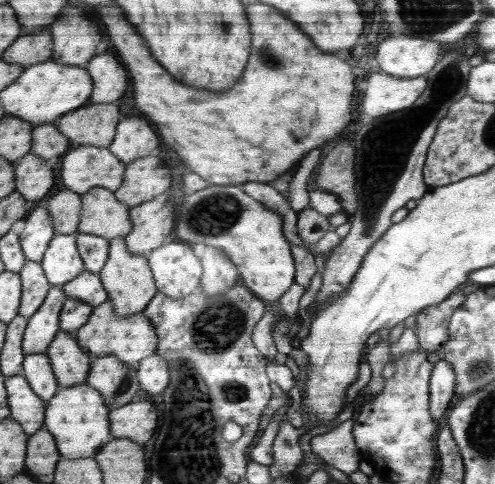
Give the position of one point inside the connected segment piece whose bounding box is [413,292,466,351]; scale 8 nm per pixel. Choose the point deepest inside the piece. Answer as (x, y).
(431, 327)

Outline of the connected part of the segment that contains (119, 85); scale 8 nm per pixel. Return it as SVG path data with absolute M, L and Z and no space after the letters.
M107 46L100 55L92 58L84 67L94 78L94 90L89 98L92 104L114 103L120 98L128 86L127 68L120 64L120 60L114 54L108 54L110 48Z

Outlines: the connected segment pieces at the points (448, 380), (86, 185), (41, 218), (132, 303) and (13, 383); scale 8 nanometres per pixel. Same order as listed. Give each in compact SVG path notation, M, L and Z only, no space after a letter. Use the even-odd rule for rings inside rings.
M444 359L434 364L429 379L429 409L432 419L442 426L455 398L455 372Z
M78 146L61 156L66 189L83 195L98 186L115 192L122 184L127 165L107 148Z
M46 200L36 204L32 212L24 217L25 228L19 240L26 261L41 263L54 238L54 227L46 204Z
M124 237L109 241L108 257L99 275L104 289L108 291L108 301L112 301L115 313L119 317L128 317L145 311L148 303L156 296L157 288L150 262L146 256L131 253Z
M23 374L5 377L5 387L10 418L19 421L28 436L36 434L46 422L47 402L34 392Z

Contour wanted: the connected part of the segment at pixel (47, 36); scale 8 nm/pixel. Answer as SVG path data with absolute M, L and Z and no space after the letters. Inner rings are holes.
M49 28L36 33L21 34L1 56L8 63L18 63L25 68L51 60L54 54L54 37Z

